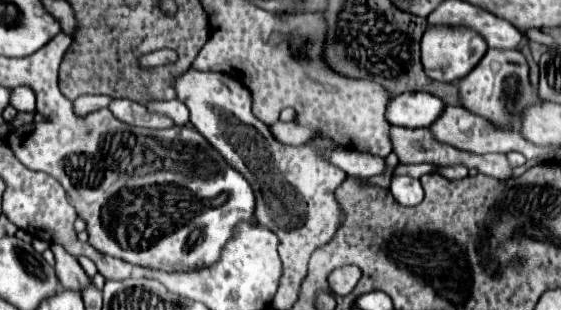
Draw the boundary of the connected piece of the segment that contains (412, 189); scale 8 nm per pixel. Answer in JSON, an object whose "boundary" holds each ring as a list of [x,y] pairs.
{"boundary":[[[393,177],[389,191],[393,193],[395,201],[405,207],[413,207],[423,199],[423,187],[419,179],[413,177]]]}

